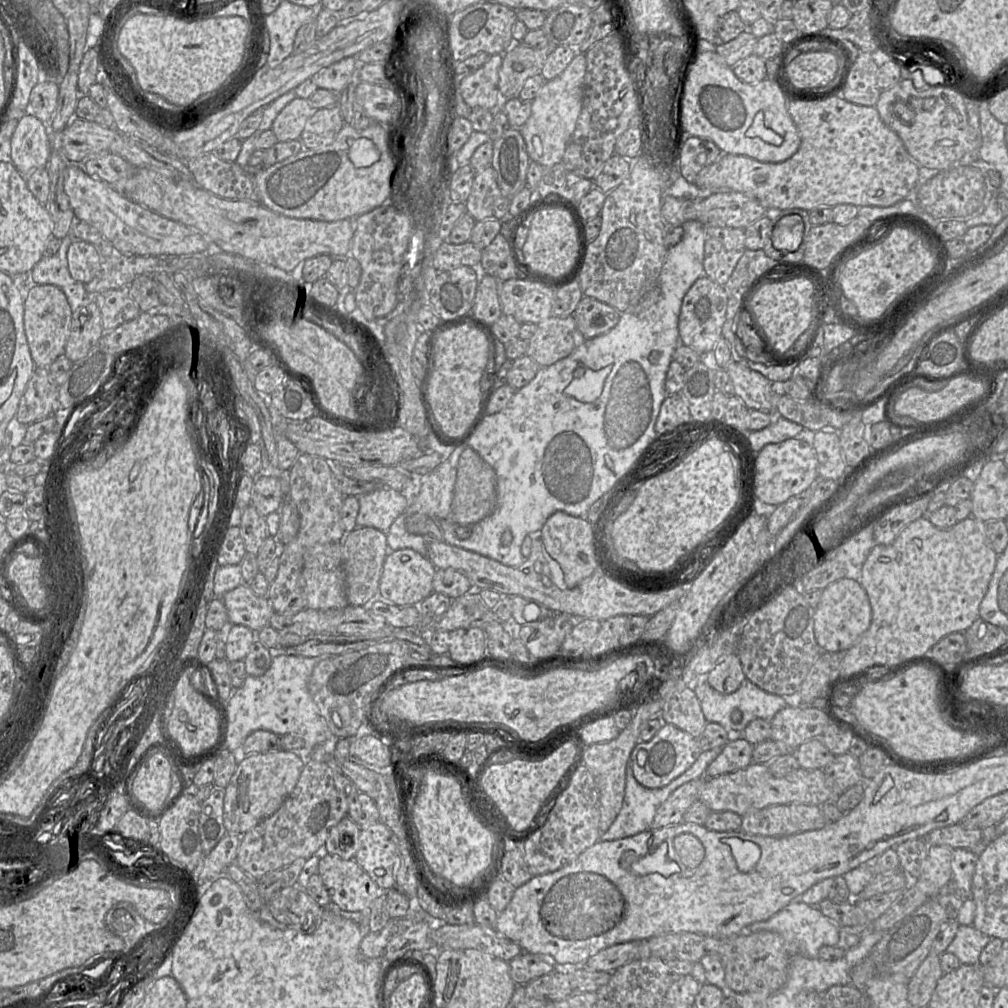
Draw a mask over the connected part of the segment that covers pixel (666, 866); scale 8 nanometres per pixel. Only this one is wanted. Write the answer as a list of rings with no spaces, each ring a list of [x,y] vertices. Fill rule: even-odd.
[[[663,842],[658,848],[649,854],[635,860],[633,851],[626,851],[621,857],[621,866],[630,868],[636,875],[644,876],[650,873],[660,873],[665,877],[680,873],[679,865],[668,858],[668,845]]]

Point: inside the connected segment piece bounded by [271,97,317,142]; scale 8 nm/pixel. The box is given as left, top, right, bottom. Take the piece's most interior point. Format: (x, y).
(288, 125)

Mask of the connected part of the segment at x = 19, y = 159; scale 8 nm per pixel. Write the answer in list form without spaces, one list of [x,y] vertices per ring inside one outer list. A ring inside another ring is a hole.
[[[30,111],[19,120],[10,140],[10,161],[16,169],[26,176],[38,168],[47,167],[50,158],[49,129]]]

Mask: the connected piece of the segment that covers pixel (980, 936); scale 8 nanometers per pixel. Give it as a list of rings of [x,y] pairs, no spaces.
[[[959,925],[956,935],[946,952],[958,957],[961,964],[980,964],[979,957],[991,937],[973,925]]]

